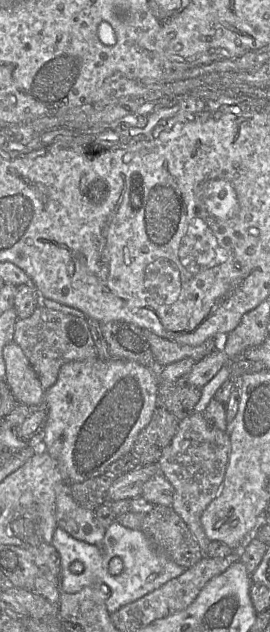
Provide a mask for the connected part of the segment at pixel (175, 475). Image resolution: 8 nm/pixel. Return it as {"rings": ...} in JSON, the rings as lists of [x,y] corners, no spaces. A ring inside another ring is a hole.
{"rings":[[[193,412],[179,421],[178,430],[157,462],[160,472],[174,488],[171,507],[182,518],[200,547],[202,558],[207,557],[210,540],[201,524],[201,516],[218,495],[230,454],[230,436],[227,431],[211,427],[202,413]]]}

